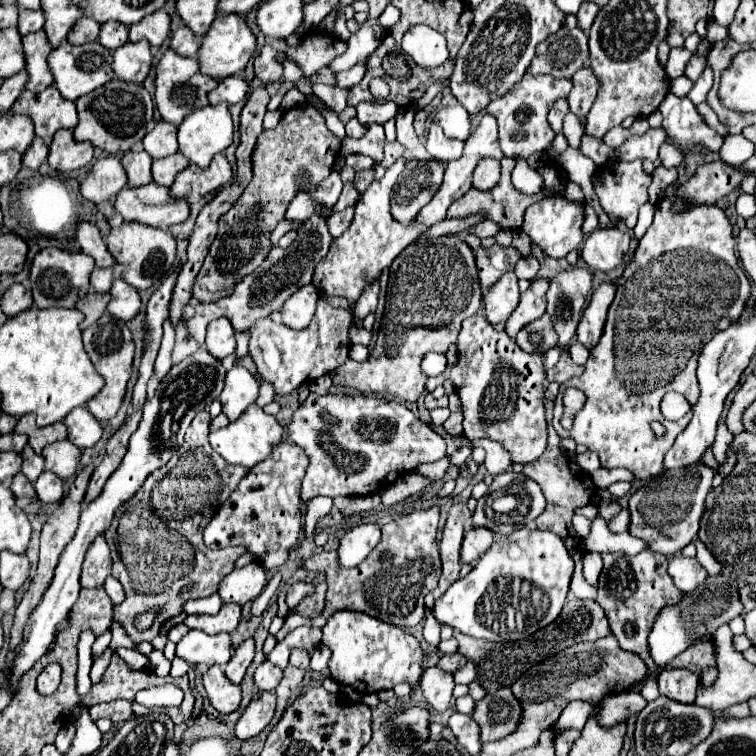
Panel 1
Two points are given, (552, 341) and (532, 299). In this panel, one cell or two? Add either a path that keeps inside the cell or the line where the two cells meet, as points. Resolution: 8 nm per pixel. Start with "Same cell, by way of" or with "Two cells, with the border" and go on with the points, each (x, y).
Two cells, with the border (515, 339), (521, 328), (546, 314)

